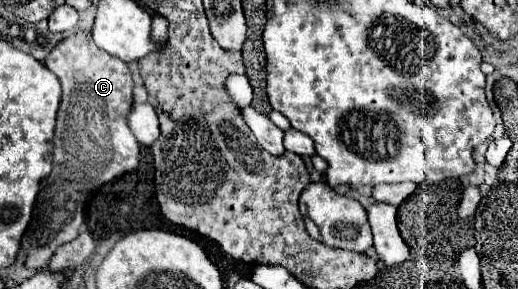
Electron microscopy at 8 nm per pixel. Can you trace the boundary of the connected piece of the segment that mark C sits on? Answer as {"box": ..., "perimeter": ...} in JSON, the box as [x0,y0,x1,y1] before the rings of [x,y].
{"box":[22,30,140,268],"perimeter":[[[84,30],[66,36],[44,64],[62,84],[62,102],[54,134],[54,170],[42,182],[34,218],[22,238],[28,268],[46,268],[56,248],[80,234],[84,202],[92,190],[136,170],[140,162],[140,144],[126,122],[134,88],[128,64],[96,48]]]}

